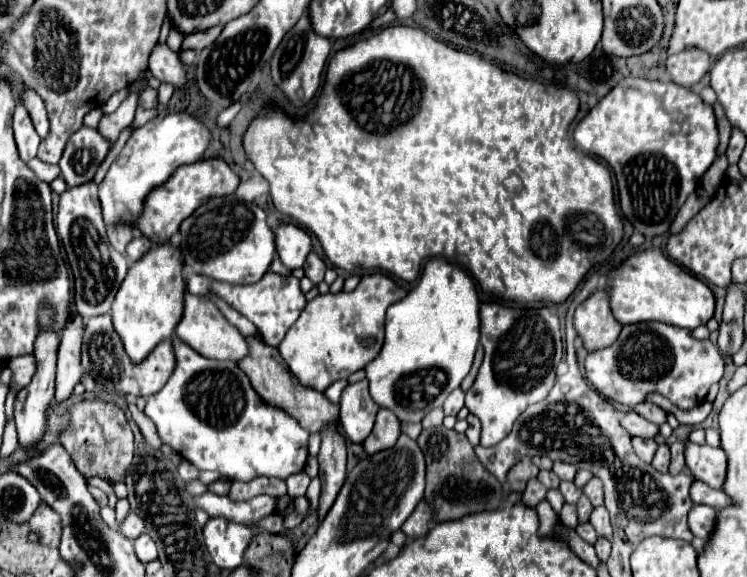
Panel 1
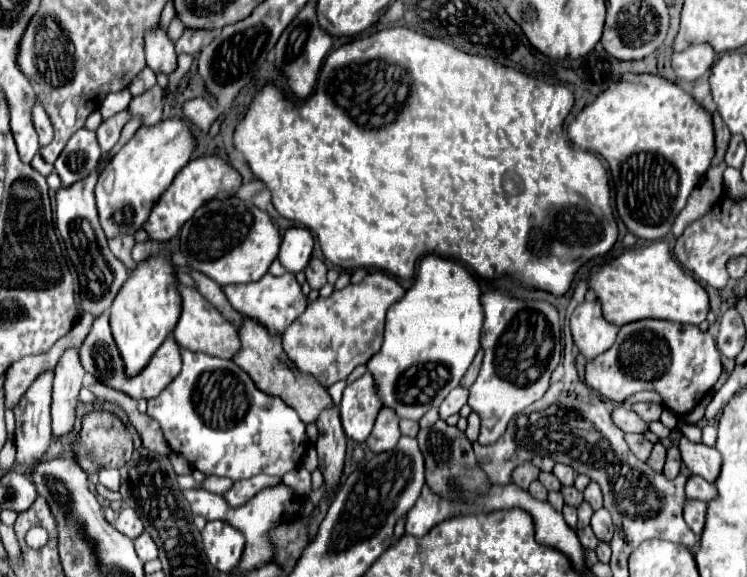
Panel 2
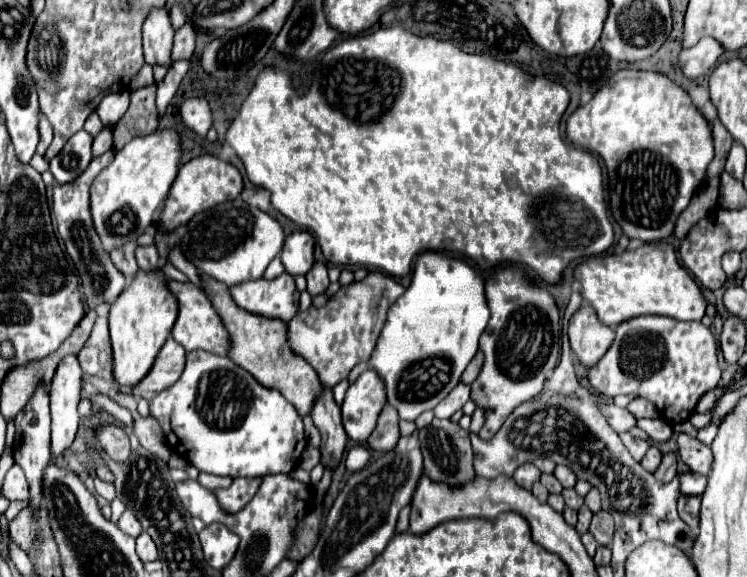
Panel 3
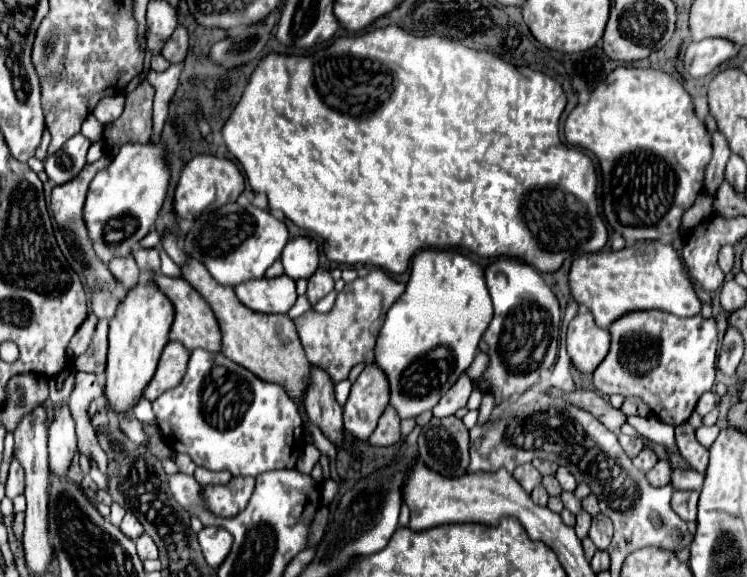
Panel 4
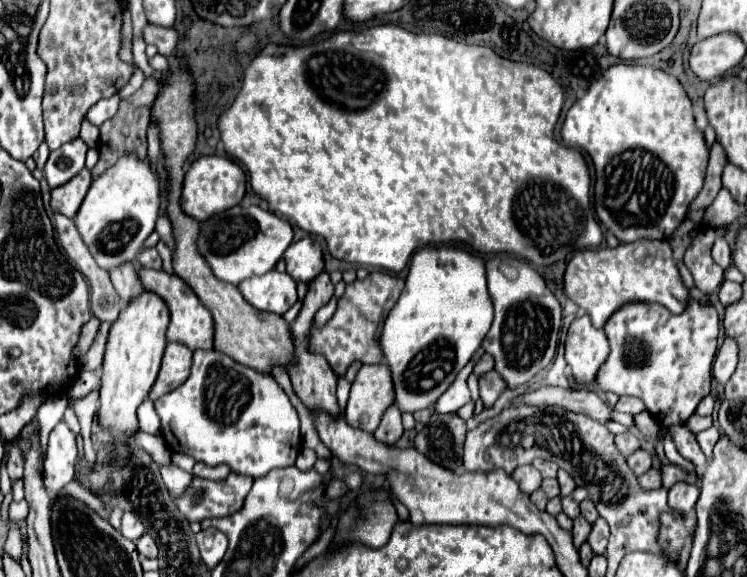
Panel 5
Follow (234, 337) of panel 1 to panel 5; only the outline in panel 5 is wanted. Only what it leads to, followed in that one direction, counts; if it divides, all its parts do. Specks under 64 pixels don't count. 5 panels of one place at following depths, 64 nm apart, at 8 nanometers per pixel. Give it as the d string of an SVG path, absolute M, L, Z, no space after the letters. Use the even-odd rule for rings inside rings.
M138 266L138 278L142 282L144 292L158 294L168 304L168 310L170 310L170 324L168 324L168 332L166 332L168 342L180 342L180 344L188 346L190 350L198 350L198 348L208 350L208 348L212 348L212 336L214 336L212 316L202 306L202 302L192 292L192 288L188 290L188 286L178 276L168 274L164 270L148 270L148 268Z

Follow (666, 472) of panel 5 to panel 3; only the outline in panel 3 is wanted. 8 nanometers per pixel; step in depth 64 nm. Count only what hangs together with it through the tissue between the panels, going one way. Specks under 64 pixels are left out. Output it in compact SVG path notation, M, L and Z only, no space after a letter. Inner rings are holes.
M682 472L682 474L678 474L678 478L680 478L680 492L682 494L700 496L704 492L704 488L706 488L706 476L702 476L702 474Z

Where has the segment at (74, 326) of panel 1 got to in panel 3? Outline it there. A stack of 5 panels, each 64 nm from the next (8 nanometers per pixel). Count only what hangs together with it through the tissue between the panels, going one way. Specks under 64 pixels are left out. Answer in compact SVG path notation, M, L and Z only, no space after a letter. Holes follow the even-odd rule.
M76 356L60 360L50 384L52 412L52 456L60 458L74 444L78 432L78 400L82 386L82 370Z

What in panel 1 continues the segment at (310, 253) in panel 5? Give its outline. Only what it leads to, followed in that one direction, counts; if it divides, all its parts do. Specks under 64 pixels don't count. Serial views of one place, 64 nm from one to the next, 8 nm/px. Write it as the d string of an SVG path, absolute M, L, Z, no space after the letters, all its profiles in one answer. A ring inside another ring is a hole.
M280 224L280 228L276 230L276 252L286 268L302 268L310 250L312 240L306 230L294 224Z

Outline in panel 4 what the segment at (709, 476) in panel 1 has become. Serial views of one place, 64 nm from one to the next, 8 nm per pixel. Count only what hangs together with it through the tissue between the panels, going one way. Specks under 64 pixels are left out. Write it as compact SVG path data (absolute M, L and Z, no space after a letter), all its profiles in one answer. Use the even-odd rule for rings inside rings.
M686 422L676 426L676 446L682 454L682 458L700 474L704 474L704 468L708 466L708 450L698 444L694 436L694 428Z

